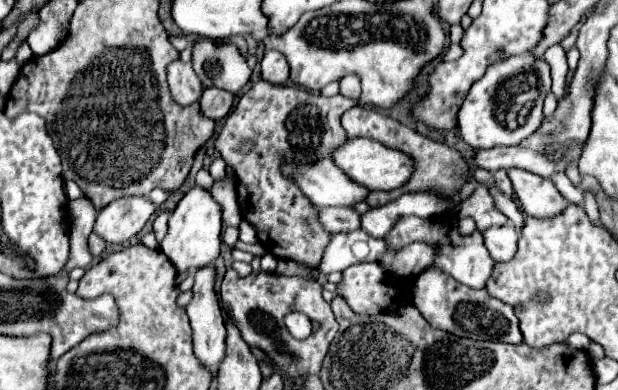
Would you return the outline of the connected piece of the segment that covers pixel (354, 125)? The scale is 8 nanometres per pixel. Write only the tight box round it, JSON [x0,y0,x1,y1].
[340,106,470,206]

